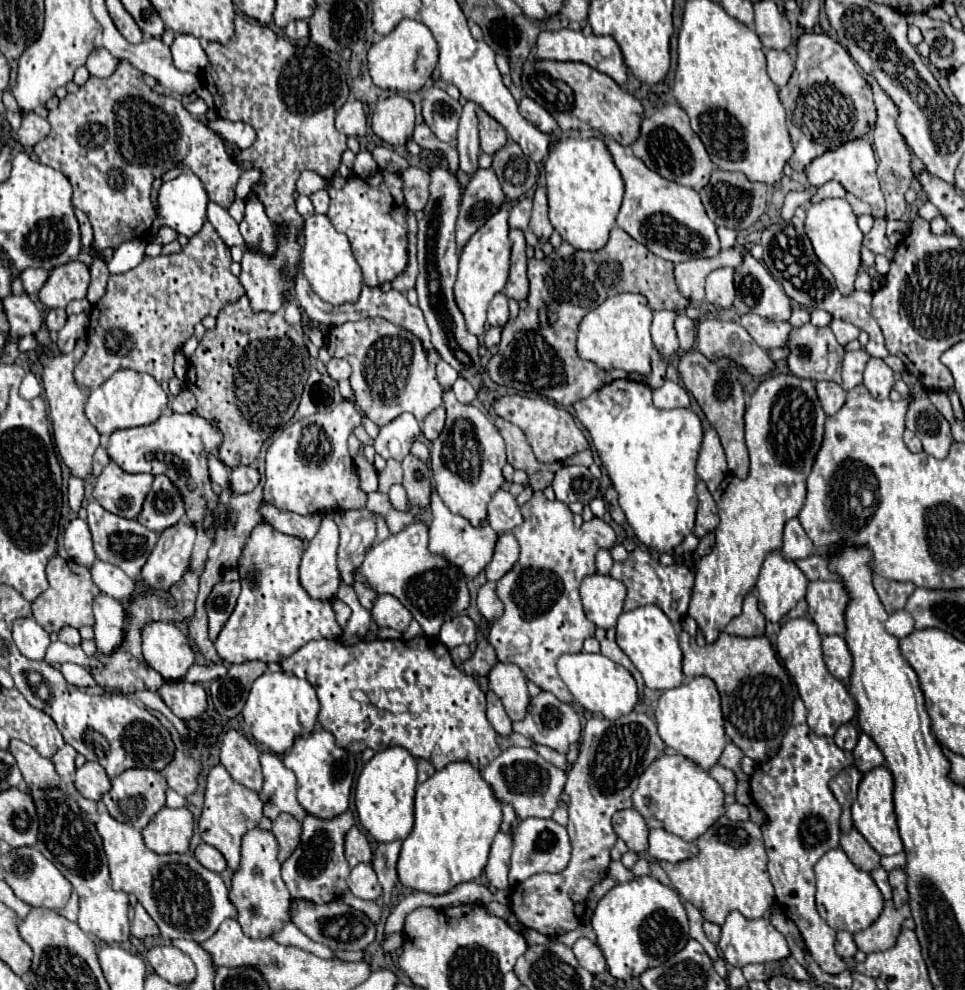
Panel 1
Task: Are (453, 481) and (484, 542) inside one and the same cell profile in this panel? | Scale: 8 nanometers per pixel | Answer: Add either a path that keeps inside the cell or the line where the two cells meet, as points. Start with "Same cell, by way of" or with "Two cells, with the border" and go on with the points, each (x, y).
Two cells, with the border (434, 488), (438, 491), (444, 504), (448, 506), (450, 512), (463, 516), (476, 528), (487, 525)

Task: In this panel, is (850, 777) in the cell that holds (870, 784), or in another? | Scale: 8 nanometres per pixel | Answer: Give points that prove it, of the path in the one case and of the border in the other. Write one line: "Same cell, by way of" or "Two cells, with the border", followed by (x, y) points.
Two cells, with the border (853, 827), (851, 807), (854, 805), (855, 800), (858, 798), (858, 788), (860, 786), (860, 780), (862, 780), (862, 776), (864, 776), (864, 774)

